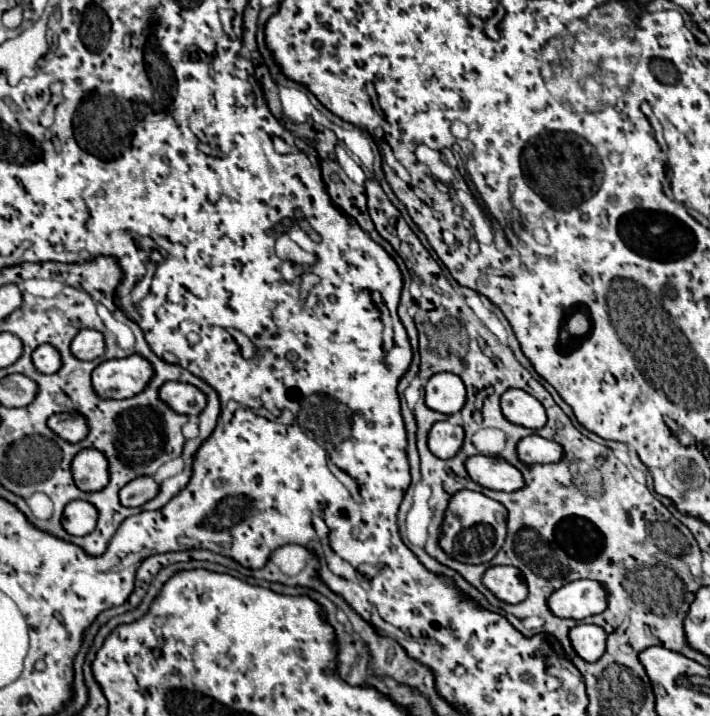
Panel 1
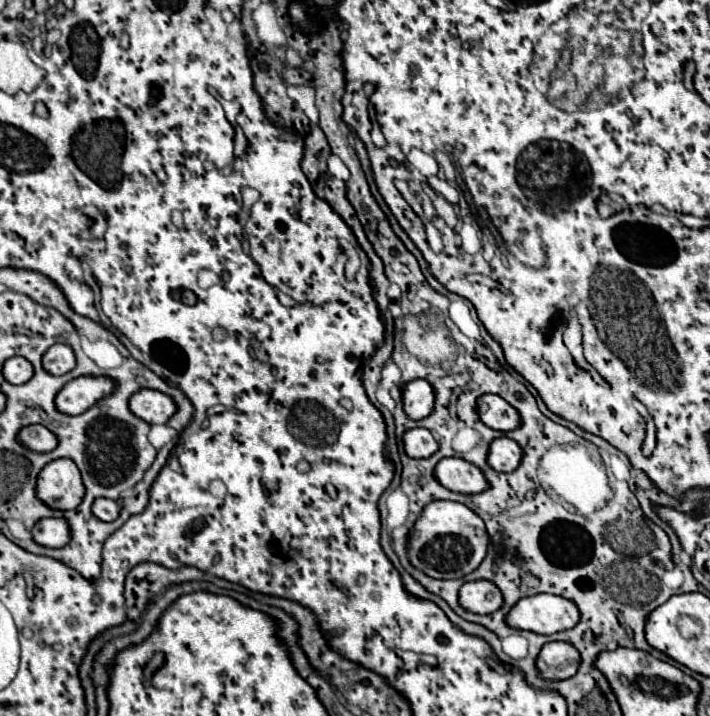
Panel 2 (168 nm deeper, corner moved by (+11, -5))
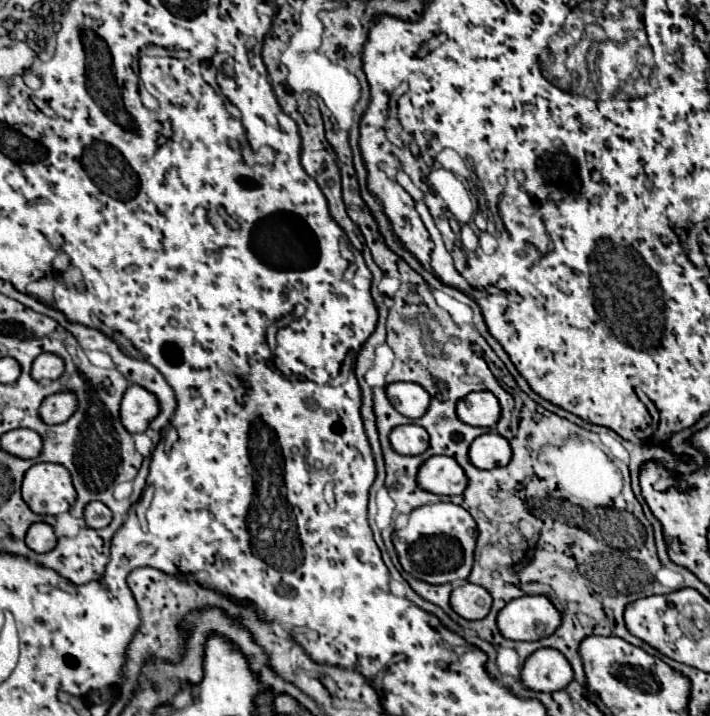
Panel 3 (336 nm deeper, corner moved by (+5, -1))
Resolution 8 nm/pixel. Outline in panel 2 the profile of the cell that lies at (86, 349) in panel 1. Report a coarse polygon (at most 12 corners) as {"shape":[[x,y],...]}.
{"shape":[[51,346],[43,356],[43,368],[65,374],[75,368],[73,348]]}

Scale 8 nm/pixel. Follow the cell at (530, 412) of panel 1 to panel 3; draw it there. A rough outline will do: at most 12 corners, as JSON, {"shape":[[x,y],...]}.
{"shape":[[471,392],[455,412],[469,426],[491,428],[501,406],[491,392]]}

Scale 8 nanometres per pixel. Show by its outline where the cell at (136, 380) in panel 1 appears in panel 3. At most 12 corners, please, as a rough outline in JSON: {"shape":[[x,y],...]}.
{"shape":[[73,392],[47,396],[39,406],[45,424],[65,422],[77,408]]}

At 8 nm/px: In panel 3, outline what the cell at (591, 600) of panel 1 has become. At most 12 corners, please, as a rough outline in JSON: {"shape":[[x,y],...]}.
{"shape":[[545,596],[511,600],[497,616],[507,640],[551,636],[561,614]]}

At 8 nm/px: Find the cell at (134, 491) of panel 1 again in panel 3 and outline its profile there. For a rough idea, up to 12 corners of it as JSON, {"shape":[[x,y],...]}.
{"shape":[[91,502],[83,520],[89,528],[105,528],[111,510],[103,502]]}

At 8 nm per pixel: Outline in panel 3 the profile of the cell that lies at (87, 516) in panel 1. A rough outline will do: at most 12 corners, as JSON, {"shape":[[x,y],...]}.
{"shape":[[45,522],[31,524],[25,544],[45,554],[55,548],[55,530]]}

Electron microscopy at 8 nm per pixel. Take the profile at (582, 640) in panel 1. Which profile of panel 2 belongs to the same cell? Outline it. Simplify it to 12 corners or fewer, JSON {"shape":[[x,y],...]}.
{"shape":[[549,642],[537,668],[543,678],[571,678],[581,664],[573,644]]}

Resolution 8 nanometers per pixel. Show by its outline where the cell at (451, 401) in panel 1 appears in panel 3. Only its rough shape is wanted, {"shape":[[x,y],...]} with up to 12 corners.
{"shape":[[413,382],[387,384],[393,408],[411,420],[429,408],[429,394]]}

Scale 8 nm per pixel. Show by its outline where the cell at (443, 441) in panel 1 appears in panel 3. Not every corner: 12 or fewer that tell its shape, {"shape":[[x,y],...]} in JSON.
{"shape":[[417,424],[391,430],[397,454],[423,454],[429,434]]}

